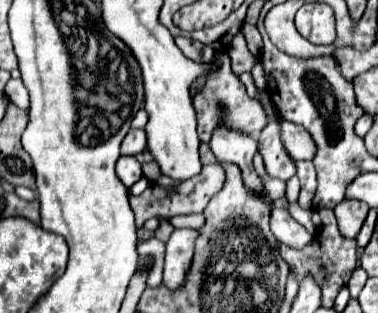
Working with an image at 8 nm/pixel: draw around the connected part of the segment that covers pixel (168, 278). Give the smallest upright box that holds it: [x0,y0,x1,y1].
[164,229,198,289]

